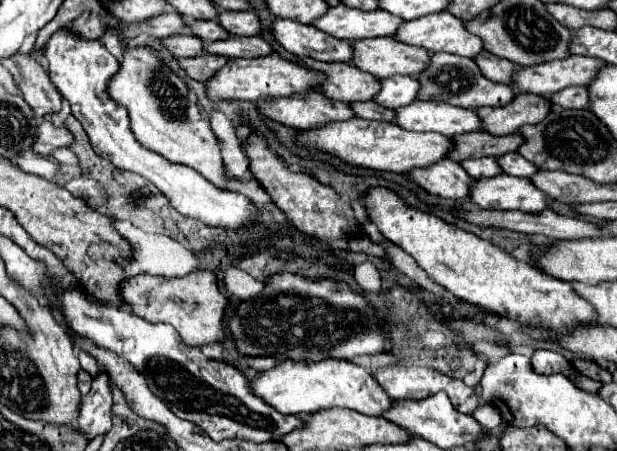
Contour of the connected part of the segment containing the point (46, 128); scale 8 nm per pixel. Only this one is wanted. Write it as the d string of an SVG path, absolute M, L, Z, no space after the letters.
M43 121L39 125L39 135L37 135L37 141L35 141L33 151L37 151L43 157L49 157L55 149L69 147L73 141L75 139L73 139L71 131L67 129L67 125L55 127L51 121Z

